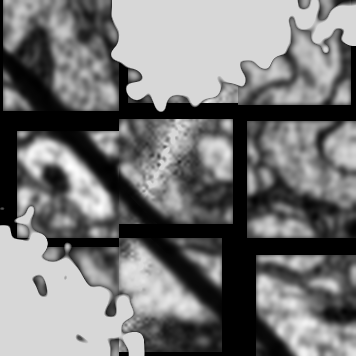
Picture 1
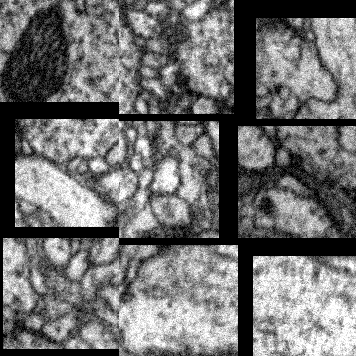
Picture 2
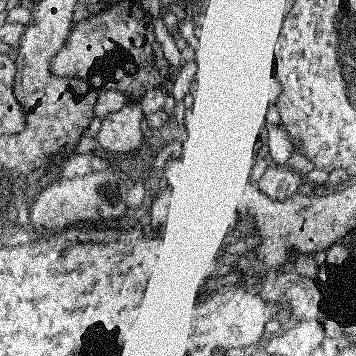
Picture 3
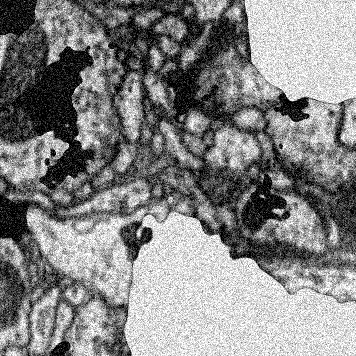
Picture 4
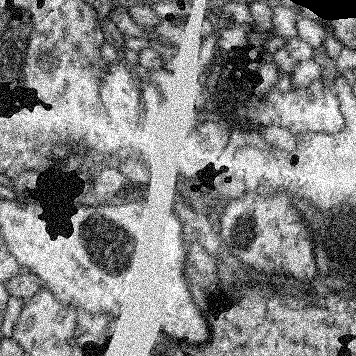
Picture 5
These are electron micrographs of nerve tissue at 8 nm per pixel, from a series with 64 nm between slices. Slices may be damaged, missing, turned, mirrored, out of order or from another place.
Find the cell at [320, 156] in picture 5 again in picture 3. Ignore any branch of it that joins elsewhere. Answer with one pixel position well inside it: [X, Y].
[57, 110]

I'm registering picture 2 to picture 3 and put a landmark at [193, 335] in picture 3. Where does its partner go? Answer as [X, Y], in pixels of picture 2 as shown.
[207, 342]

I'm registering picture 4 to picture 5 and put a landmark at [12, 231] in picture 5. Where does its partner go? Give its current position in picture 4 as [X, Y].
[56, 245]

